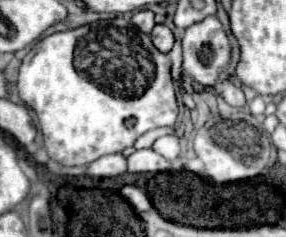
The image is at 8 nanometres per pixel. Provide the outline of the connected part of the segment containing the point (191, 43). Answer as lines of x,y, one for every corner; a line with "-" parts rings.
208,16
206,20
186,28
182,36
182,52
184,52
184,64
182,64
184,72
192,76
196,82
212,84
214,88
238,88
230,84
224,74
224,66
228,62
228,38
216,16

